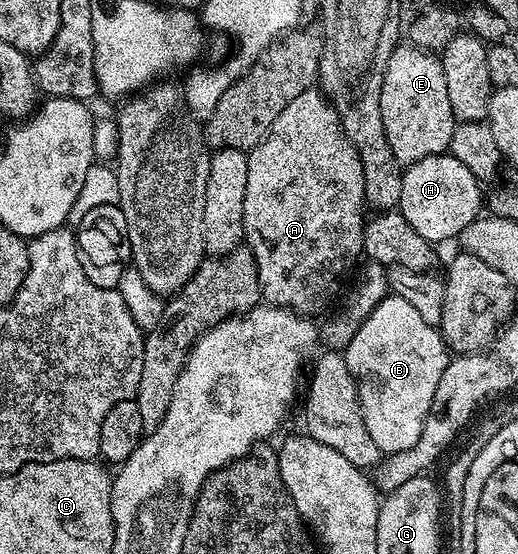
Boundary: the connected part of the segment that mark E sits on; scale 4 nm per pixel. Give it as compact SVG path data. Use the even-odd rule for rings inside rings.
M413 45L394 48L384 69L380 117L388 137L388 149L392 149L392 157L396 157L398 163L409 165L424 161L424 157L436 157L449 152L456 120L452 104L448 101L448 81L444 81L442 61L437 54Z

